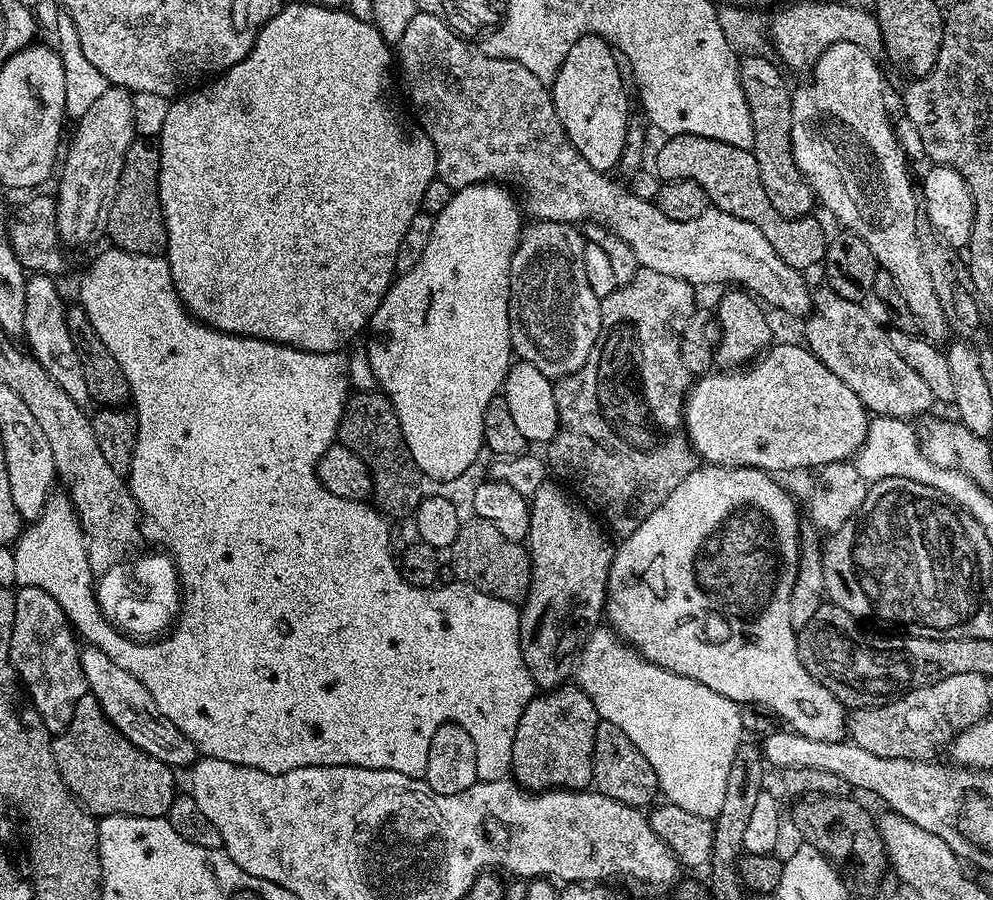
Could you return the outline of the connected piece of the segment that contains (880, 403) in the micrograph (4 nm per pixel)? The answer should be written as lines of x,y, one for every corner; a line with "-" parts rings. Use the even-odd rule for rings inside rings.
827,286
815,289
814,304
818,309
807,317
803,343
823,364
863,402
869,413
876,416
892,416
896,420
908,420
912,416
923,417
934,397
930,386
910,370
894,346
890,346
887,331
864,309
863,303
842,298

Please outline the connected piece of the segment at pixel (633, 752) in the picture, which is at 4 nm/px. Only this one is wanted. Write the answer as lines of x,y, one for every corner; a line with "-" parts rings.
605,720
597,723
594,734
592,784
595,791
606,798
614,798
614,802
622,802
626,806
641,810
655,805
661,795
658,774
654,774
654,766
650,766
650,762
642,758
642,750
638,750
638,746
634,746
634,742
630,742
630,738
622,734
617,724

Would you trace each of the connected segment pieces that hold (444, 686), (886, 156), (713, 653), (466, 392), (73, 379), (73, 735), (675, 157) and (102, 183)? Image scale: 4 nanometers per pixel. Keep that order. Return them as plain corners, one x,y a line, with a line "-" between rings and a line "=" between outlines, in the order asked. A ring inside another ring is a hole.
108,246
108,249
89,266
88,273
85,274
84,281
80,284
78,304
84,308
90,325
97,331
102,342
105,343
106,350
110,350
110,353
114,354
115,361
118,362
122,373
126,376
126,381
129,382
130,400
132,404
136,403
134,405
136,441
132,447
132,463
128,465
126,483
128,489
132,492
132,497
136,499
137,509
143,515
145,512
164,531
169,546
176,551
176,554
174,553
174,563
176,573
179,576
182,603
178,619
170,632
172,637
169,640
160,638
155,642
137,642
135,639
129,638
124,632
117,631
101,616
94,590
80,592
74,598
60,596
60,606
68,616
72,628
81,637
84,635
88,639
87,643
89,645
100,648
102,654
106,654
106,658
110,658
110,662
114,662
114,666
122,666
122,670
126,670
126,674
134,674
134,678
138,678
138,682
142,682
142,686
146,686
146,690
150,690
150,698
154,698
154,706
158,706
158,710
162,710
162,714
166,714
166,718
170,718
170,722
174,722
174,726
178,726
178,730
182,730
182,734
186,734
186,738
196,744
196,751
201,757
222,758
222,762
234,762
238,766
250,766
254,770
262,770
270,774
282,774
286,770
298,770
302,766
353,764
359,768
385,768
386,770
394,770
398,774
406,774
417,778
423,777
426,770
426,758
430,750
430,738
433,732
445,727
446,722
451,721
448,719
453,719
457,715
456,711
452,709
452,676
476,676
483,684
492,684
492,692
500,692
500,700
506,700
506,684
500,684
497,679
504,672
516,672
514,664
521,660
520,618
514,612
512,616
513,601
497,600
490,594
482,594
467,586
461,586
459,583
448,587
415,588
415,583
402,578
394,552
392,556
392,536
388,533
389,521
371,503
338,498
338,494
330,494
330,490
326,490
326,486
322,486
322,482
316,473
316,463
322,458
322,454
326,449
334,443
340,431
340,419
344,413
344,404
350,395
348,356
343,351
307,352
301,348
292,348
289,344
276,344
272,340
259,340
253,336
232,336
229,332
219,332
216,328
209,328
207,324
200,323
195,316
190,315
188,309
184,307
184,303
180,301
180,295
177,294
176,287
172,284
170,266
163,255
136,256
132,252
127,252
121,248
=
852,42
831,44
810,70
812,81
798,87
792,93
792,149
798,170
810,182
819,207
825,208
847,231
858,234
870,250
874,250
877,265
894,278
898,294
906,306
910,306
914,318
918,318
920,332
925,340
944,342
949,339
949,323
942,305
934,294
933,283
924,258
922,237
916,233
918,216
918,192
912,189
908,177
908,164
904,152
896,141
892,120
888,117
888,104
884,101
884,76
876,65
873,53
=
717,464
698,466
682,482
678,482
678,490
634,530
634,534
623,537
612,554
612,565
608,575
608,595
606,597
606,620
617,636
631,648
650,662
670,670
674,674
682,674
682,678
694,678
694,682
702,682
702,686
710,686
722,698
730,698
736,704
761,704
764,708
773,708
791,731
802,734
806,738
814,738
818,742
834,742
846,736
846,709
838,702
836,692
827,683
814,679
802,666
796,637
798,632
790,624
791,594
794,593
795,580
799,574
801,559
801,527
800,512
792,501
792,496
784,492
779,479
758,468
720,468
=
496,182
475,184
469,188
453,191
450,206
434,217
434,231
430,233
430,243
426,250
422,250
422,258
418,258
418,266
409,272
401,272
393,279
388,292
382,298
378,310
372,315
370,333
373,340
366,344
366,351
370,358
370,370
374,370
379,391
388,397
398,414
398,422
402,426
402,434
406,438
406,446
410,446
410,454
421,473
432,480
456,480
476,460
476,455
484,448
482,434
482,418
486,414
486,406
490,406
493,398
503,389
504,379
508,369
514,363
514,353
510,342
510,318
508,317
508,271
516,247
520,245
522,223
522,208
517,197
511,196
507,187
=
51,275
28,276
22,336
23,339
28,339
27,347
30,349
30,355
44,367
46,374
50,374
50,378
54,378
54,382
58,382
58,386
62,386
62,390
66,390
66,394
76,404
84,406
90,400
85,375
82,374
82,365
78,360
74,342
71,341
70,330
67,329
66,301
60,297
55,282
57,281
=
91,694
79,698
69,724
53,739
52,753
64,785
97,818
164,818
177,798
173,769
131,744
109,722
102,706
98,706
=
694,134
669,136
665,144
656,152
654,171
661,181
693,180
706,190
711,207
721,208
726,214
734,214
734,218
742,218
746,222
754,222
770,246
778,250
782,262
801,270
809,270
821,263
824,252
828,248
829,237
824,236
824,228
813,218
803,220
786,220
778,215
774,206
770,206
770,198
766,198
766,190
762,186
762,178
758,174
758,162
751,150
730,146
726,142
718,142
714,138
702,138
=
110,86
104,94
95,100
94,106
91,106
90,110
87,110
86,114
75,121
74,126
76,126
76,133
72,136
72,145
69,146
68,153
66,153
67,148
63,153
62,167
58,172
58,180
60,176
60,189
57,191
55,190
54,192
57,210
57,230
61,241
63,241
65,245
92,244
99,238
99,236
103,237
105,235
108,226
108,219
110,218
110,206
114,206
114,198
118,194
118,178
122,174
122,162
126,158
126,150
132,144
134,139
134,106
132,105
132,98
133,93
129,92
127,88

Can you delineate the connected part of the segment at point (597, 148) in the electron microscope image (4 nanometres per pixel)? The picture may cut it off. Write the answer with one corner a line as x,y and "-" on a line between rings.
591,34
580,36
578,42
570,46
570,54
566,54
560,73
556,75
556,81
550,86
552,101
568,140
594,170
605,174
613,171
611,168
619,162
620,155
624,152
624,143
629,143
630,140
628,96
624,93
624,80
620,77
620,68
616,65
616,60
618,61
618,56
613,45
606,43
601,36

